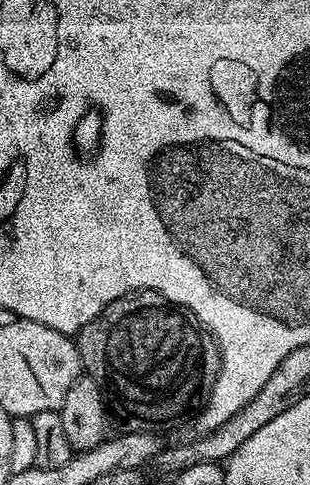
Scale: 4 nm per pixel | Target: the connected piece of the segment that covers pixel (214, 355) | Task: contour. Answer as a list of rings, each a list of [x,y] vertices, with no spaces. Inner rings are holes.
[[[156,289],[128,293],[104,307],[96,319],[89,321],[76,334],[76,344],[83,370],[100,383],[109,416],[113,420],[115,417],[127,433],[157,430],[157,425],[166,425],[185,413],[193,414],[199,407],[205,406],[222,366],[218,344],[193,313],[187,313],[181,305],[173,305],[169,297]]]

